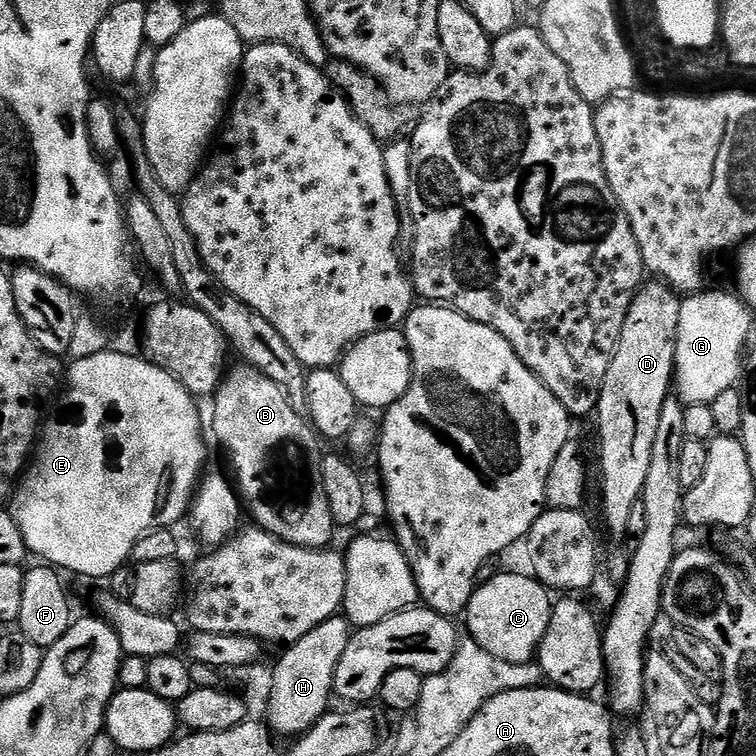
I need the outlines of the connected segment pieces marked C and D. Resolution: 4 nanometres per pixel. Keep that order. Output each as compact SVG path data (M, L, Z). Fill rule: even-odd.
M497 571L473 591L466 609L467 635L502 662L530 664L537 659L542 638L550 626L554 596L535 576Z
M652 280L641 287L630 314L626 314L626 326L622 326L622 338L610 370L606 370L606 382L594 413L594 421L600 427L600 500L604 503L604 524L616 540L627 537L630 510L640 503L646 473L650 470L650 453L654 451L654 434L658 434L658 418L662 418L662 402L666 402L674 384L680 302L678 293L663 281Z

